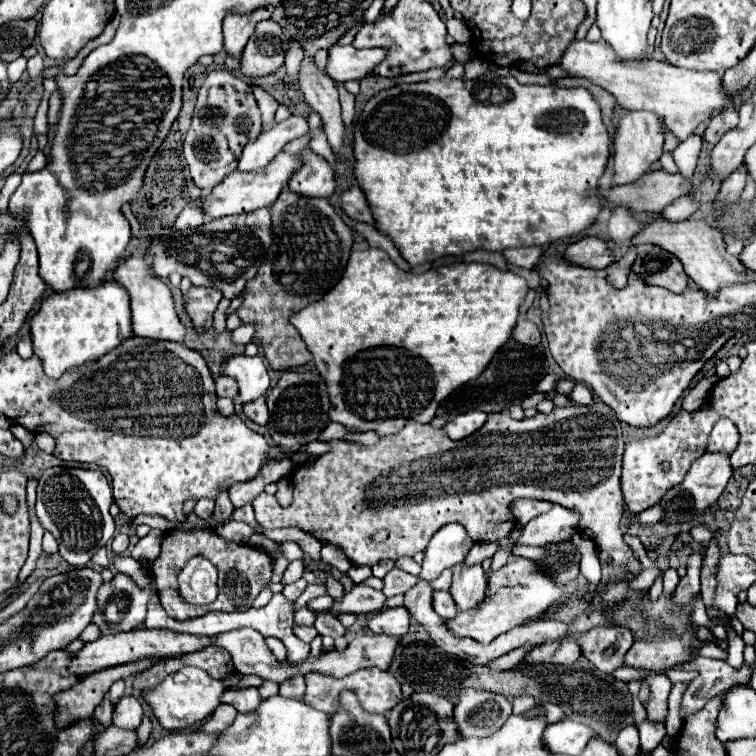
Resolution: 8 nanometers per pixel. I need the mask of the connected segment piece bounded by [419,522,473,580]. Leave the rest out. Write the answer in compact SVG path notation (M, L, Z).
M447 524L435 532L425 548L425 558L421 564L419 578L435 580L439 574L455 564L461 564L471 550L473 540L467 536L461 524Z

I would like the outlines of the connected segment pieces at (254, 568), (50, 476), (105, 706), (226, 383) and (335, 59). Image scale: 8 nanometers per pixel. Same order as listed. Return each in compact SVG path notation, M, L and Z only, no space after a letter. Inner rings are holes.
M209 528L173 530L173 532L167 532L163 536L161 554L151 564L151 570L153 570L155 586L157 586L157 592L159 592L159 598L161 598L165 612L175 620L189 620L189 618L197 618L197 616L203 616L203 614L213 612L213 610L221 610L221 612L245 612L245 610L249 610L253 606L253 600L257 598L257 594L271 580L273 558L267 552L257 550L249 544L229 542L229 540L217 536L215 532L209 532ZM197 554L211 560L219 570L219 596L215 602L211 602L207 606L193 606L179 596L177 574L187 564L187 558L197 556Z
M55 466L45 470L39 478L35 514L41 526L59 542L59 554L71 566L81 568L93 558L99 548L109 542L115 532L115 520L109 514L111 504L111 486L103 472Z
M105 694L105 700L99 704L99 708L95 708L95 718L103 726L109 726L111 724L111 716L113 716L113 704L109 700L109 694Z
M219 376L215 380L215 392L217 396L221 398L235 398L239 394L239 388L237 388L237 382L229 376Z
M331 46L327 60L327 74L335 82L361 80L385 58L385 50L357 50L353 46Z

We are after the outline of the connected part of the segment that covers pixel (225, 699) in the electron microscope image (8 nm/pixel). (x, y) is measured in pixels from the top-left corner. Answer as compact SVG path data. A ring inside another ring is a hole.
M227 688L221 696L223 704L233 704L239 712L251 712L261 702L257 688Z

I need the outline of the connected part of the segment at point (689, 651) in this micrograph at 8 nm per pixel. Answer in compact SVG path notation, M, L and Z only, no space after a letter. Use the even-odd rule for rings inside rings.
M643 594L639 598L633 598L631 602L619 604L615 610L615 626L623 626L629 628L633 632L633 646L631 650L625 654L623 666L631 666L637 670L651 670L657 674L663 674L669 668L681 666L685 662L691 662L693 658L697 658L697 650L703 648L707 642L697 638L697 628L691 622L691 614L695 608L695 600L699 596L695 596L687 606L677 606L673 602L673 594L661 594L657 602L649 600L649 594Z

